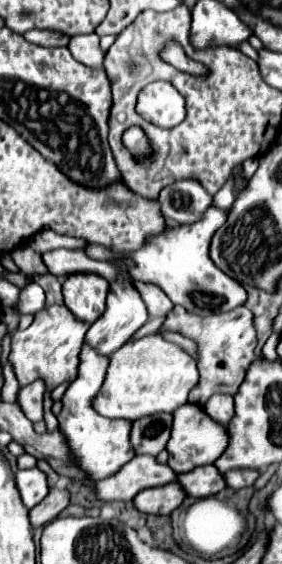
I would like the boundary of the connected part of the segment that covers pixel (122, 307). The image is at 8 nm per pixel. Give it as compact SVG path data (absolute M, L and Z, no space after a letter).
M130 275L126 277L118 277L116 283L110 283L110 291L108 291L108 299L106 299L106 311L102 313L102 317L90 325L84 343L90 345L92 349L96 349L100 355L108 357L114 351L118 351L124 343L128 343L134 333L146 323L148 319L148 311L138 295L138 291L134 289L134 285L130 283Z

